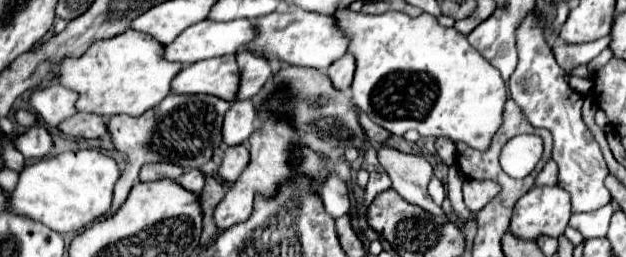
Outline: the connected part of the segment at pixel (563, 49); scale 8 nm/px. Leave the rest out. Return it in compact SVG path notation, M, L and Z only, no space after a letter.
M604 36L600 40L594 42L586 42L586 44L558 44L552 48L556 62L564 68L564 70L572 70L578 64L588 64L592 58L596 58L604 48L608 48L610 44L610 36Z

